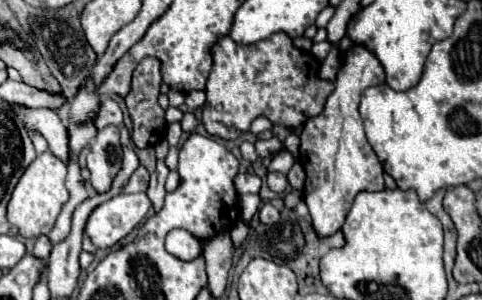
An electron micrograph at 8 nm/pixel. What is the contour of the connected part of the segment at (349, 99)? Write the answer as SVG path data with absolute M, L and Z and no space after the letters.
M351 46L343 58L343 66L335 80L335 90L327 98L325 110L303 124L299 148L299 162L307 174L303 198L309 208L311 224L319 236L331 236L341 230L359 192L379 192L385 188L383 166L365 138L363 120L357 110L361 92L383 82L385 72L375 54L363 46Z

